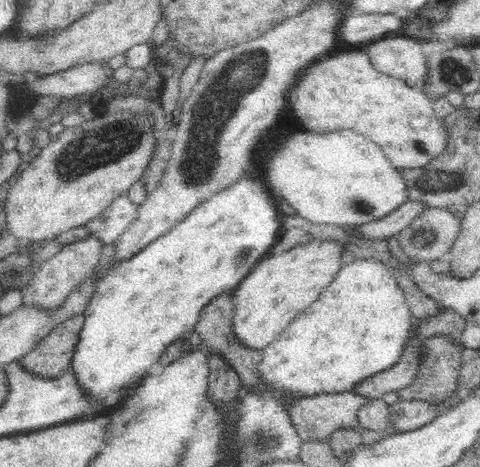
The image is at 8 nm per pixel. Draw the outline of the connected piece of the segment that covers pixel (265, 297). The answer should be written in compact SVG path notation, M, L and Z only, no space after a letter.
M310 237L309 243L264 257L231 292L234 303L231 331L237 341L254 350L263 350L274 342L334 280L339 268L346 262L342 258L344 252L346 248L342 242Z

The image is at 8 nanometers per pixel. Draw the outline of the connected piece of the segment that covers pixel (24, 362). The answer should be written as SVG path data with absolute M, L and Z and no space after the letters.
M80 313L55 326L35 344L32 352L18 360L20 366L42 378L60 376L66 368L70 367L83 320L84 315Z

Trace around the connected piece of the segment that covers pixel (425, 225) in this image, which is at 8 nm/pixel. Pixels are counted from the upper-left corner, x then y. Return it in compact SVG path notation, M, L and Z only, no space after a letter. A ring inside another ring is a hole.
M426 207L418 213L418 216L406 225L396 238L399 239L402 250L406 256L418 261L438 260L447 257L451 246L458 238L461 219L454 213L444 209ZM420 230L431 234L429 244L413 244L414 234Z

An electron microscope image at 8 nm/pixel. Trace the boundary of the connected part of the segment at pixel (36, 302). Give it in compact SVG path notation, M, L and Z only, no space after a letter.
M91 234L86 239L65 245L52 258L44 260L33 274L27 287L22 290L22 305L39 306L45 310L60 308L66 298L94 272L101 255L103 242Z

